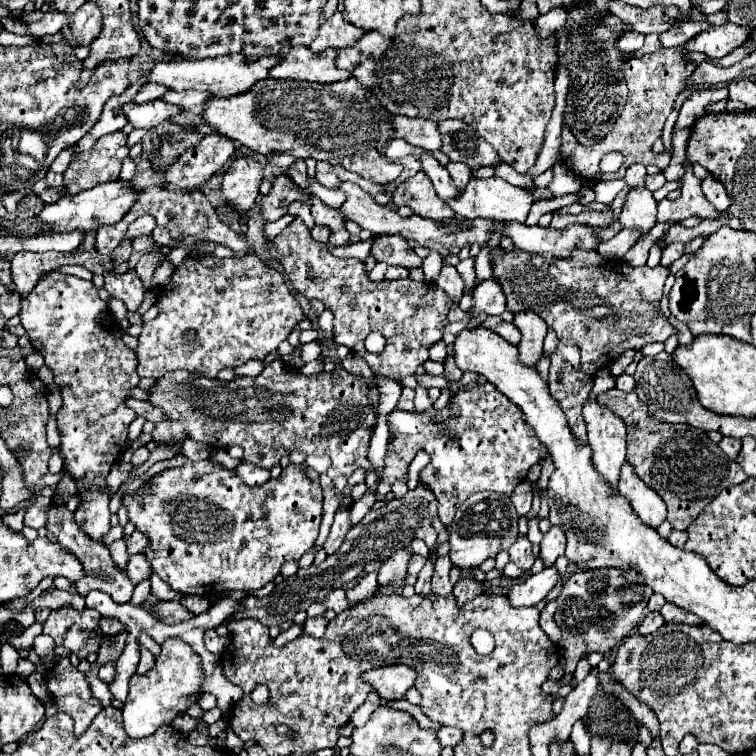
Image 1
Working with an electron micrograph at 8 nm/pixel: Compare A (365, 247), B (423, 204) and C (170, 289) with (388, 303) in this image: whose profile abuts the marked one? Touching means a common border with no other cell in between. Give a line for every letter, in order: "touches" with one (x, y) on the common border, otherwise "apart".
A: touches (340, 256)
B: apart
C: touches (288, 283)

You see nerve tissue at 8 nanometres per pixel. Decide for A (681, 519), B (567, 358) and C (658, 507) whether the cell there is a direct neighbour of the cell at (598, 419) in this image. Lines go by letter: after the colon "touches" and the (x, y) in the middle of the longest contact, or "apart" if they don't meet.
A: touches (621, 420)
B: touches (584, 420)
C: touches (619, 474)

